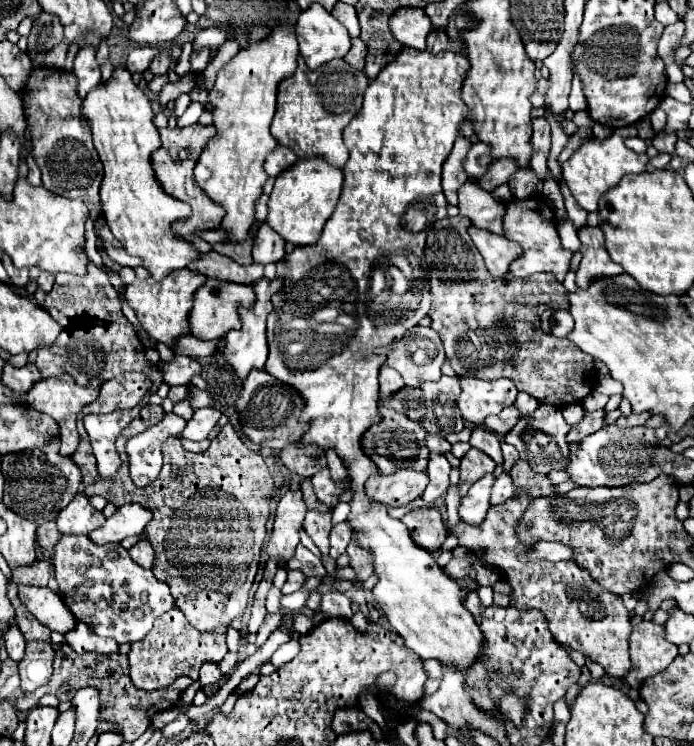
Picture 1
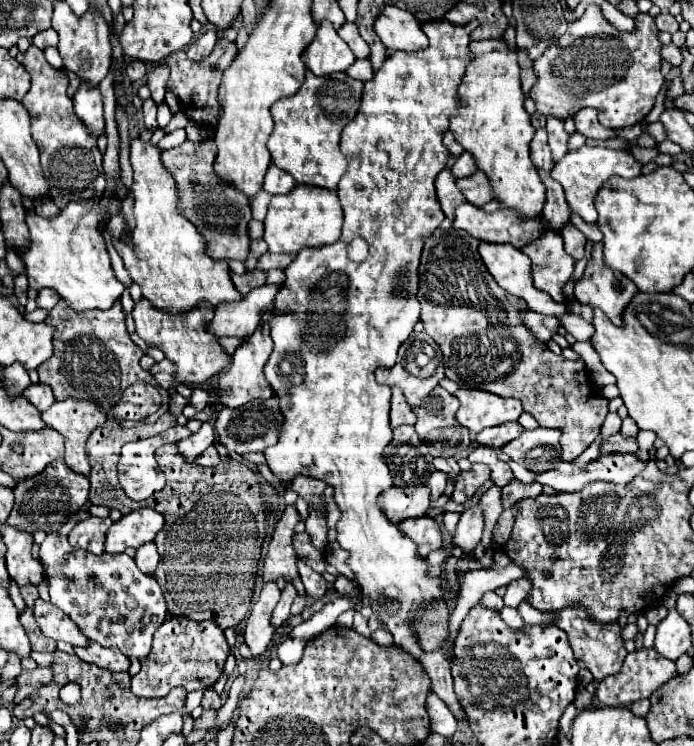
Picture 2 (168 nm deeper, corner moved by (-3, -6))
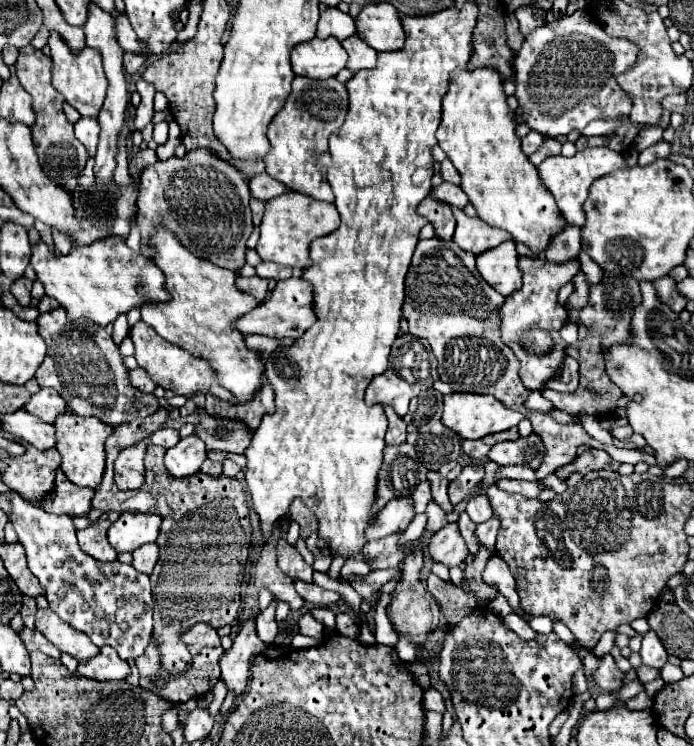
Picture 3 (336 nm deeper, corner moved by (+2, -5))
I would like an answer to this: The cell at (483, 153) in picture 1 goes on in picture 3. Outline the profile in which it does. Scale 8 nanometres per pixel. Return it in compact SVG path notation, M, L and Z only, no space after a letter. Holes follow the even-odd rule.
M445 159L445 161L441 163L441 175L443 175L443 181L455 183L455 185L459 185L459 181L461 181L461 177L459 177L455 165L453 165L449 159Z

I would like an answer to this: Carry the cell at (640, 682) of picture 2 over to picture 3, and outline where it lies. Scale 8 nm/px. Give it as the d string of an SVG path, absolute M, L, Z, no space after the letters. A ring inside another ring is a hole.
M641 665L641 667L637 669L637 679L639 679L643 685L647 685L649 681L653 681L653 679L657 679L657 677L659 677L659 671L653 669L653 667Z

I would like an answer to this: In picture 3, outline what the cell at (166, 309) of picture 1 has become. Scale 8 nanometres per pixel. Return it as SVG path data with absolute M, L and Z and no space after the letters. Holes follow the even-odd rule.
M139 321L133 329L131 329L131 339L135 343L135 359L139 363L139 367L147 369L147 373L153 377L153 381L157 381L157 385L161 385L163 389L173 389L177 395L195 395L195 393L207 393L211 391L213 395L225 399L225 401L235 401L233 393L229 393L229 389L223 389L219 385L219 377L217 371L209 365L207 359L197 357L193 353L189 353L187 349L173 345L169 341L165 341L163 337L159 337L155 333L153 327L145 325L143 321Z

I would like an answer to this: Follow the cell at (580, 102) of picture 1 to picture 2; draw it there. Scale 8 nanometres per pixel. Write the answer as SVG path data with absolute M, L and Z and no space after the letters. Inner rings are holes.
M584 108L578 112L578 116L574 118L576 122L576 130L584 136L584 138L598 138L598 140L606 140L610 136L616 136L614 130L606 130L598 118L596 118L596 110L594 108Z

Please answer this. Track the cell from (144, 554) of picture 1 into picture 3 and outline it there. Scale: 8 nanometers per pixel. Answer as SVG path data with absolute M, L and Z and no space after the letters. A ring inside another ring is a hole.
M149 543L149 545L141 545L139 549L133 551L133 567L139 571L139 573L145 573L145 575L151 575L153 571L153 565L157 563L157 545L155 543Z

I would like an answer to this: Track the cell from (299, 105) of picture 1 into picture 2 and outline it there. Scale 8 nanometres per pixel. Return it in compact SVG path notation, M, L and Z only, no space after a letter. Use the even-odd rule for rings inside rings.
M306 72L300 90L272 106L274 130L268 138L272 162L286 170L298 184L336 190L338 180L346 172L346 158L340 152L340 132L356 116L360 108L364 82L336 72L332 76L314 76Z

